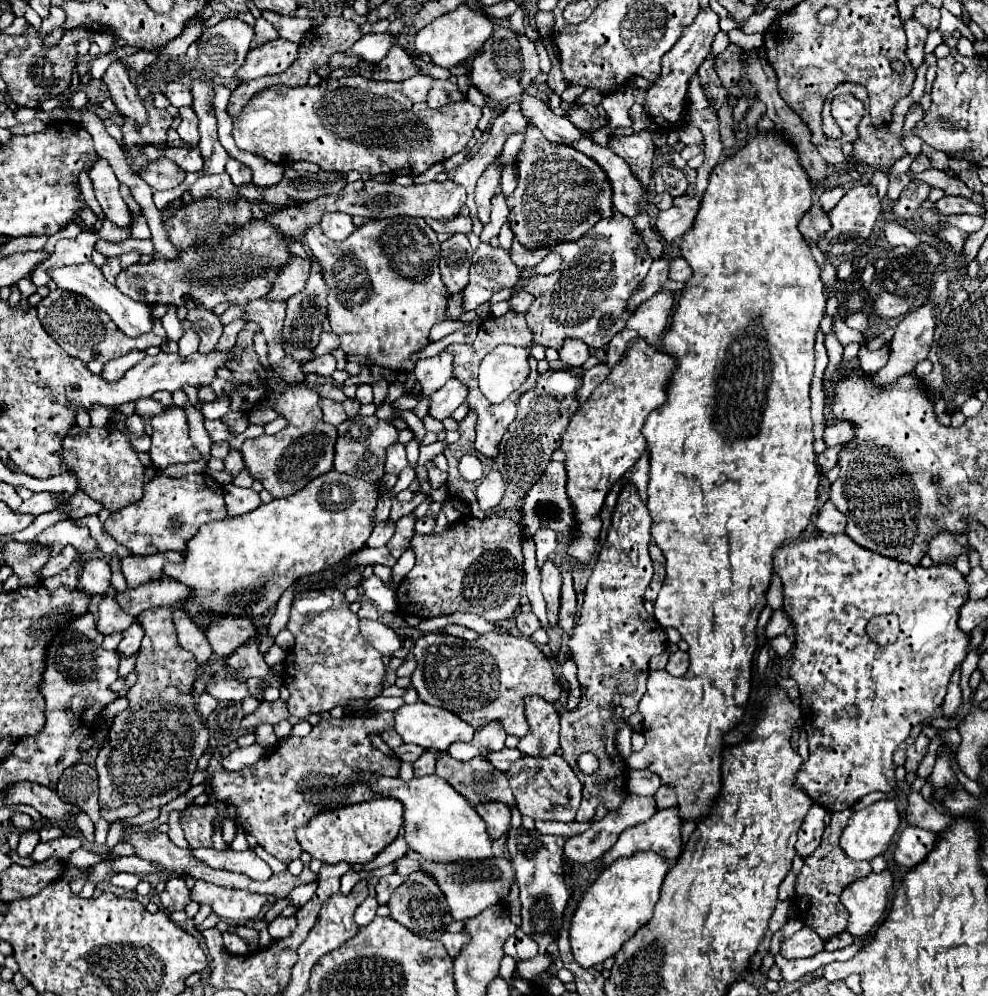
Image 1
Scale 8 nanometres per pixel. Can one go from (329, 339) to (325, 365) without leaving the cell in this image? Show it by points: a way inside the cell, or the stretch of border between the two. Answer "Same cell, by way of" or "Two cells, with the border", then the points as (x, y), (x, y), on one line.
Two cells, with the border (308, 361), (316, 360), (317, 358), (320, 358), (321, 356), (326, 356), (327, 354), (332, 354)

